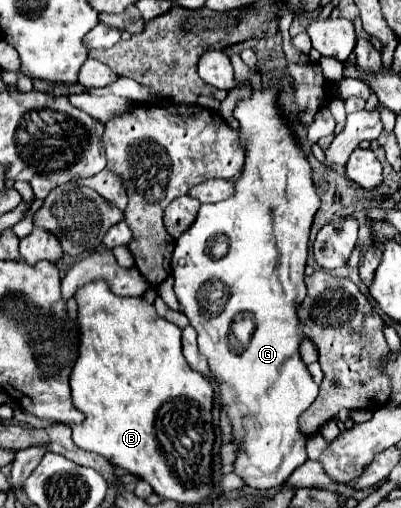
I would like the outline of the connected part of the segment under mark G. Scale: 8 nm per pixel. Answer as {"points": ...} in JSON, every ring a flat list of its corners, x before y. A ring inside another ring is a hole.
{"points":[[268,86,262,90,254,90,250,100,238,102,236,110,234,110,234,118,240,122,240,138,242,144,246,146,246,164,244,170,240,174,240,178,234,182,236,194,230,196,224,202,216,202,216,204,202,204,196,222,176,240,176,248,172,254,172,276,174,276,174,292,178,296,180,308,186,314,186,318,190,320,190,324,196,328,198,332,198,352,208,360,210,372,218,384,220,390,220,406,222,410,226,410,230,424,232,424,232,444,238,448,236,450,236,460,234,460,234,474,240,476,246,486,250,488,274,488,280,486,282,482,286,482,286,478,300,466,306,462,306,442,308,438,300,432,298,428,298,416,316,400,320,386,310,378,308,366,302,362,300,356,300,344,304,340,302,334,302,324,298,322,298,302,302,302,302,298,306,298,306,286,304,286,304,268,306,268,306,256,308,256,308,236,310,236,310,226,312,226,312,218,316,214,316,210,320,208,320,196,312,184,312,174,310,174,310,164,306,160,306,154,300,150,300,146,294,142,292,132,288,130,288,122,284,120,282,112,276,108,276,92,278,86],[220,236,228,236,228,250,226,254,222,252,222,248,216,244],[242,314,250,314,254,320,254,332,248,340,248,344,242,344,236,340,232,326,234,322,242,316]]}

